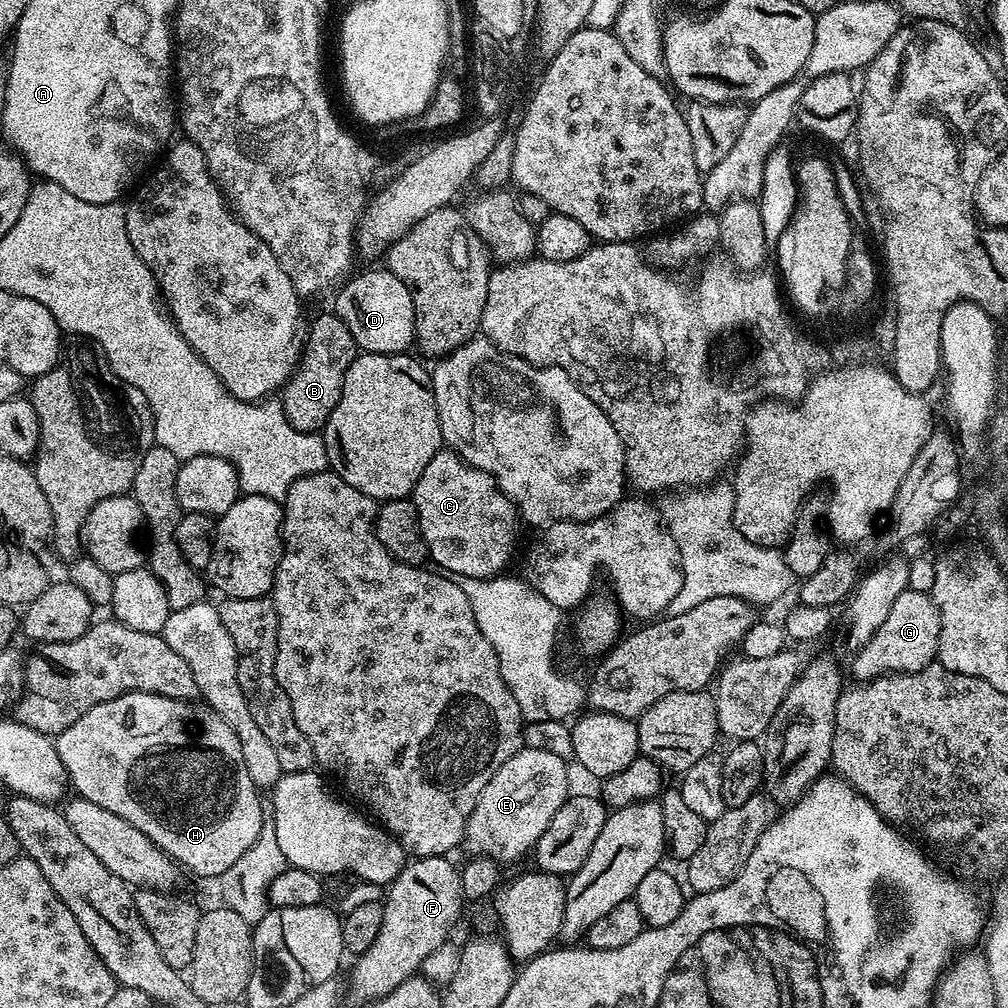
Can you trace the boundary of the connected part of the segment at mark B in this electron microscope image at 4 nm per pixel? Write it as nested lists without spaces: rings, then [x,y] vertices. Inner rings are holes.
[[[328,310],[321,316],[311,317],[306,328],[306,343],[302,349],[299,365],[282,389],[284,413],[294,426],[303,432],[320,432],[330,418],[338,398],[342,394],[342,382],[346,370],[356,361],[358,349],[346,322]]]

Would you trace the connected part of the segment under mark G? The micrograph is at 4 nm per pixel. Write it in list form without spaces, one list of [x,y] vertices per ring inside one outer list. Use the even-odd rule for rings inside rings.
[[[906,591],[898,594],[898,602],[894,602],[894,607],[890,609],[890,614],[886,614],[886,620],[870,638],[870,642],[863,644],[855,653],[852,660],[852,672],[856,675],[857,681],[863,682],[873,680],[879,676],[887,676],[894,672],[917,672],[933,663],[937,659],[936,651],[940,645],[940,612],[936,609],[929,593],[918,593]]]

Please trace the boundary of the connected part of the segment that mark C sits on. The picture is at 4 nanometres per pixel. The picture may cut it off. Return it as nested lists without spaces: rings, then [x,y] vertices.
[[[441,450],[422,470],[422,478],[418,478],[410,499],[416,507],[431,563],[437,569],[483,580],[507,569],[504,567],[516,552],[518,513],[516,505],[497,488],[490,474],[470,467],[457,452]]]

